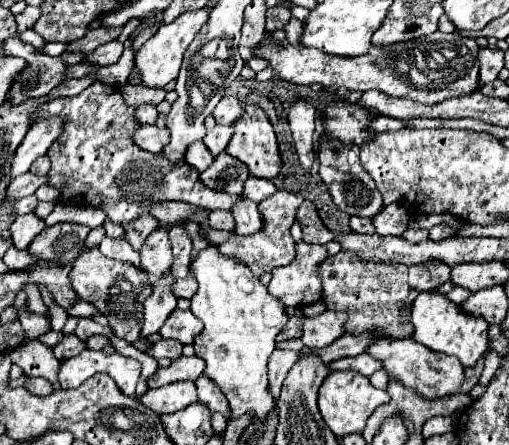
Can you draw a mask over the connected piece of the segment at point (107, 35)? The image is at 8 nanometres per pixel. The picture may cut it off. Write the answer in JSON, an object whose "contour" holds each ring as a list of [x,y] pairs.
{"contour":[[[95,28],[95,30],[89,30],[81,40],[71,42],[71,44],[67,46],[67,52],[77,52],[77,50],[81,50],[83,58],[87,58],[87,54],[91,54],[97,46],[115,40],[119,34],[121,34],[121,28],[119,28],[119,30],[109,30],[109,28]]]}

